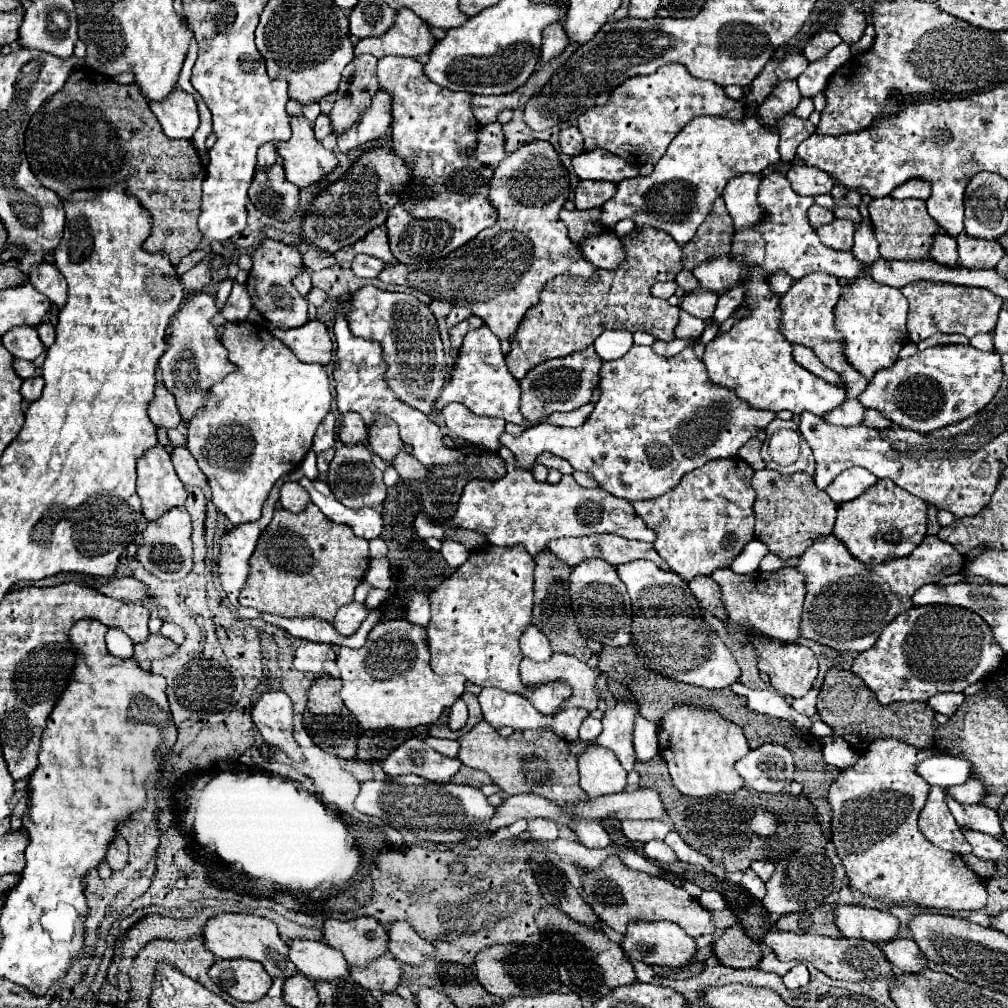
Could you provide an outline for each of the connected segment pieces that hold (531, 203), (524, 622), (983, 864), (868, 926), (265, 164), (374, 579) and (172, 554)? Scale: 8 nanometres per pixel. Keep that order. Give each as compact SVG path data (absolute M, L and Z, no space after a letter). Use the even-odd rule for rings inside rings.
M534 140L530 144L524 144L522 148L508 154L498 164L498 168L494 170L494 176L490 180L488 200L498 212L498 220L492 228L482 230L480 236L476 236L474 240L470 240L468 244L460 246L458 250L450 252L444 258L424 262L424 264L410 264L410 266L388 264L380 272L378 280L388 282L388 284L402 284L402 286L416 288L416 290L428 294L430 298L444 300L444 302L454 304L454 306L466 306L472 310L472 314L480 316L484 320L484 324L498 338L510 340L514 336L518 324L522 322L526 310L536 306L542 288L552 278L556 278L558 274L568 274L572 278L588 280L596 272L596 266L594 264L590 266L576 252L576 244L572 244L572 240L568 240L566 226L558 218L562 204L568 200L568 186L570 186L568 170L564 168L560 156L556 154L556 150L552 148L550 142Z
M484 546L484 548L478 548L478 550L472 550L470 558L466 564L462 564L450 578L446 578L438 588L434 588L428 598L430 598L430 610L432 610L432 618L426 626L428 630L428 648L430 648L430 654L432 654L432 670L436 674L462 674L466 676L466 680L470 682L476 682L478 686L494 686L494 688L500 688L500 690L508 690L508 692L514 692L514 694L520 694L528 700L532 700L532 706L536 706L542 714L546 716L552 716L556 714L558 710L564 708L564 702L570 698L570 692L572 688L564 682L551 682L545 685L541 685L539 688L536 686L524 686L522 680L520 680L520 672L518 672L518 666L520 666L520 660L522 660L522 652L520 652L520 646L518 646L518 638L520 638L520 632L522 628L526 628L530 624L530 618L532 618L532 596L534 596L534 558L528 556L528 552L524 552L524 548L520 546L512 546L512 548L500 548L500 546Z
M968 854L968 856L962 856L962 860L964 860L964 864L976 874L976 876L980 876L980 878L994 878L996 874L998 874L998 868L996 868L996 864L994 862L990 862L990 860L980 860L980 858L976 858L974 854Z
M838 904L834 908L834 922L846 938L864 938L870 942L884 942L898 936L898 920L890 912L868 908L860 904Z
M266 142L258 148L258 168L270 168L276 162L276 146Z
M370 558L370 566L368 566L368 570L366 570L364 580L370 582L374 588L384 588L384 590L388 590L390 584L392 584L388 558L380 558L380 560Z
M168 508L158 520L148 522L142 530L142 542L138 546L138 562L160 580L180 580L192 570L192 542L190 542L190 514L182 508Z

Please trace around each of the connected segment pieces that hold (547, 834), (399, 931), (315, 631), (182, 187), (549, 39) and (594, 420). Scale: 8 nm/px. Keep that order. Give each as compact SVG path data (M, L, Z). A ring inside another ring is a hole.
M530 818L526 820L528 828L526 832L530 834L530 838L546 842L546 840L556 840L558 838L558 824L554 820L546 820L546 818Z
M394 922L388 930L388 936L390 954L406 964L422 964L434 954L432 944L420 938L418 932L408 922Z
M378 610L370 612L370 616L364 620L364 624L352 634L352 636L340 636L330 622L320 620L316 616L312 618L284 618L278 614L262 614L262 618L268 624L274 624L282 630L286 630L290 636L300 638L300 640L310 640L310 642L326 642L326 644L334 644L334 646L348 646L348 648L360 648L360 644L364 644L368 632L372 630L372 626L382 618Z
M76 68L66 80L64 88L56 92L48 102L44 102L40 110L36 110L30 118L26 130L26 152L38 180L46 188L54 190L60 198L66 198L76 190L126 182L128 194L136 196L152 214L152 234L144 242L144 248L148 252L160 250L170 256L172 264L178 264L182 256L198 248L200 232L196 228L196 220L200 214L202 180L206 170L190 140L172 140L162 132L160 122L148 108L148 100L142 96L136 84L120 86L112 78L106 78L92 68Z
M556 22L556 24L550 24L544 28L544 32L542 32L542 60L552 60L560 52L564 52L566 46L568 46L568 38L566 38L562 24Z
M634 344L626 356L602 364L600 392L600 400L584 426L560 428L542 422L526 428L520 436L504 432L500 442L514 454L516 468L532 470L536 466L536 458L548 450L566 458L574 470L590 474L598 486L612 496L630 502L652 500L676 488L684 474L704 466L706 462L736 456L740 446L754 438L758 430L766 430L766 426L776 418L776 413L752 408L748 402L740 400L734 390L714 384L706 374L704 362L694 354L692 346L684 348L672 358L664 358L658 356L650 346Z

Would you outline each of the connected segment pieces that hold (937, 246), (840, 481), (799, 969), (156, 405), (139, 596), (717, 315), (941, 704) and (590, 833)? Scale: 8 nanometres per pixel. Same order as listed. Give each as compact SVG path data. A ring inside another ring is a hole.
M940 228L934 236L936 240L932 240L932 258L940 264L948 264L948 266L956 266L956 240L952 236L948 236L944 232L944 228Z
M848 468L826 488L826 492L836 504L842 504L860 496L872 484L876 484L876 476L872 476L872 472L866 468Z
M796 964L792 970L788 970L784 974L784 986L790 988L790 990L796 990L796 988L802 988L804 984L808 984L810 980L810 974L808 974L808 968L806 964Z
M156 384L154 398L148 406L148 416L152 418L154 426L164 426L166 430L176 428L180 424L178 406L174 402L174 396L164 388L164 384Z
M112 578L110 582L102 584L98 588L98 592L102 592L104 596L110 596L110 598L116 598L116 600L136 602L136 604L144 604L148 598L146 596L148 588L136 578Z
M736 286L736 288L730 288L726 290L720 300L718 300L718 306L716 306L716 312L714 312L714 320L718 324L722 324L724 320L728 320L732 316L732 312L744 302L744 286Z
M962 692L960 694L940 694L940 696L932 696L932 700L928 700L928 704L944 716L952 716L962 702L964 702Z
M580 820L574 832L578 836L578 842L586 848L606 848L610 844L610 836L598 820Z

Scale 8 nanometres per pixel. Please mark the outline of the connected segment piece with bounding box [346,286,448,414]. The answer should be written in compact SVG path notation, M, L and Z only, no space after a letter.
M364 286L352 296L346 320L354 336L374 340L382 346L382 358L388 364L384 378L394 396L424 414L434 412L434 402L446 382L448 360L442 348L436 318L430 308L412 294Z

